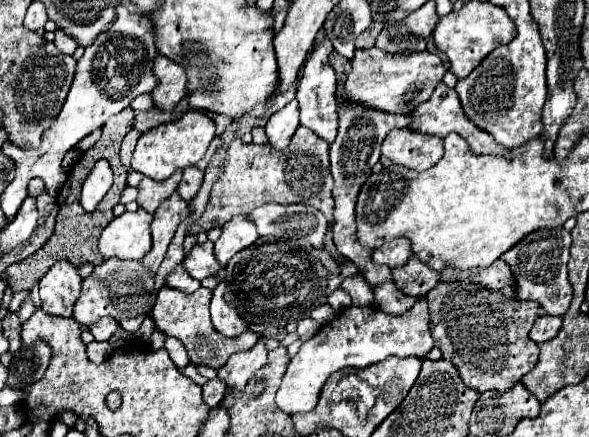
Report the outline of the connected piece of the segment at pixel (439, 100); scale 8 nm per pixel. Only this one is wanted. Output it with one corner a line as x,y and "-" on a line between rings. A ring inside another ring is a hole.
443,82
437,84
433,96
427,100
427,102
421,102
411,114
411,124
407,126
409,130
413,132
419,132
419,134
431,134
431,136
437,136
437,138
445,138
445,132
457,132
459,136
463,136
469,144
469,150
473,154
493,154
493,156
505,156
509,154
509,148
501,146
495,142
495,138
489,134
489,132
483,132
481,128
477,128
465,114
463,114
463,108
459,104
459,98
457,98
457,92
449,86
445,86

